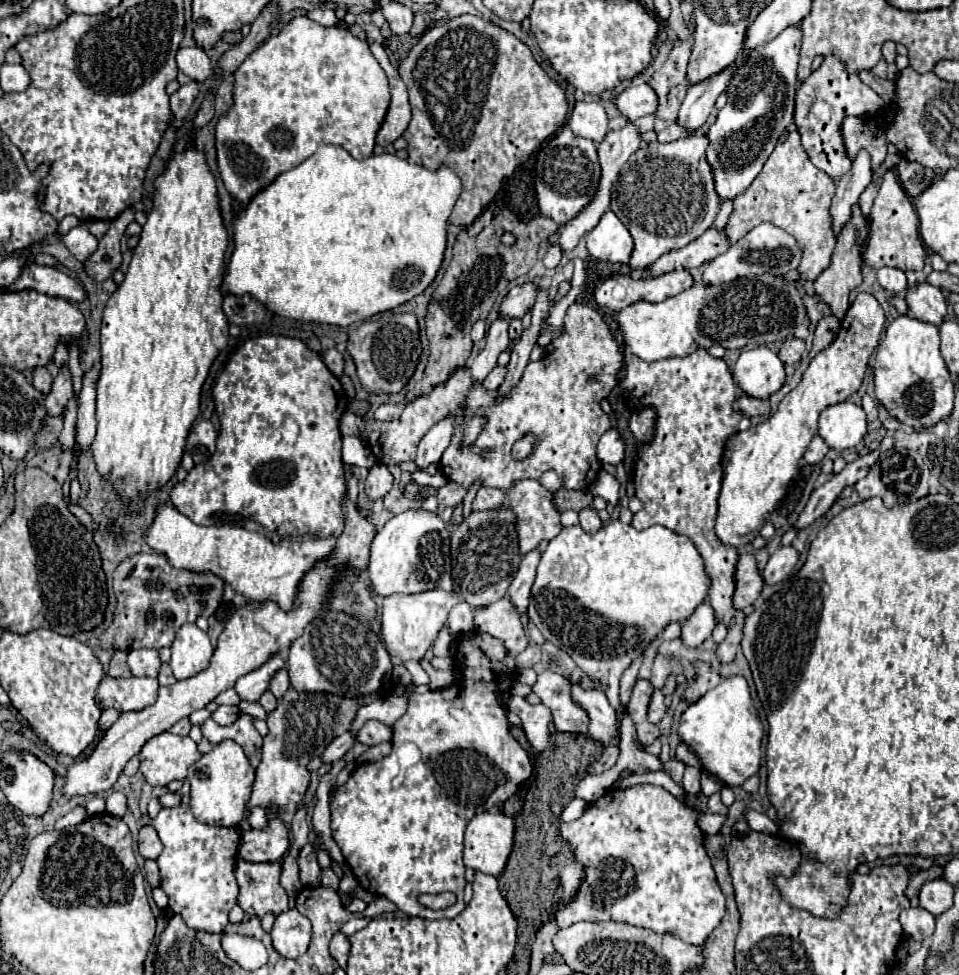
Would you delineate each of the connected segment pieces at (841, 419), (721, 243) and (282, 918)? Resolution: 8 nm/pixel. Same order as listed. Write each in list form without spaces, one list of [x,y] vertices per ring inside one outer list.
[[[852,401],[830,405],[820,413],[818,435],[828,447],[842,451],[856,447],[866,435],[866,413],[860,405]]]
[[[710,227],[700,239],[692,241],[688,247],[682,247],[680,251],[670,251],[668,255],[662,255],[652,267],[642,271],[642,277],[648,275],[662,275],[674,269],[692,269],[700,267],[702,263],[712,261],[716,255],[724,253],[730,247],[726,229],[718,231],[716,227]]]
[[[296,909],[276,917],[272,927],[272,945],[286,959],[298,959],[310,945],[310,923]]]

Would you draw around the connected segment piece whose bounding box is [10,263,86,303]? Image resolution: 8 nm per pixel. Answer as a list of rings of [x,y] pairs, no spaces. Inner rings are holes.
[[[30,263],[24,269],[24,275],[10,287],[10,291],[24,289],[34,289],[48,297],[60,297],[76,303],[82,303],[86,299],[86,291],[72,275],[54,267],[40,267],[36,263]]]

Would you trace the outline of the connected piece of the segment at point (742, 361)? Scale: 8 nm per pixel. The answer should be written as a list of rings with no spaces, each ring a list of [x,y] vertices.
[[[768,347],[742,351],[734,365],[732,375],[740,389],[756,399],[768,399],[786,381],[782,361]]]

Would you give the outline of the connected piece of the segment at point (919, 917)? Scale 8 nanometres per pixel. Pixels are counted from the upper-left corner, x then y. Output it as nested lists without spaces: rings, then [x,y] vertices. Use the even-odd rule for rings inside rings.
[[[910,907],[900,913],[900,923],[906,939],[926,941],[934,933],[934,915],[922,907]]]

